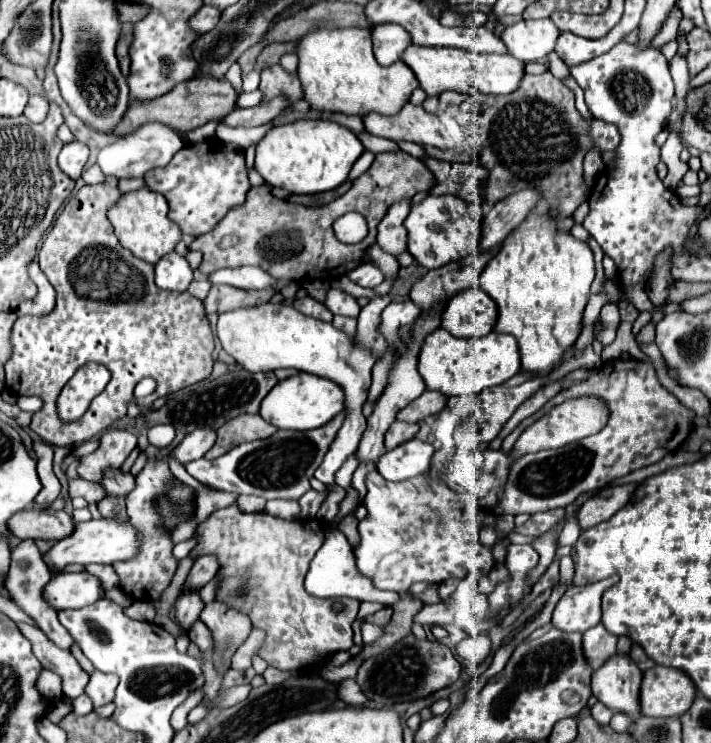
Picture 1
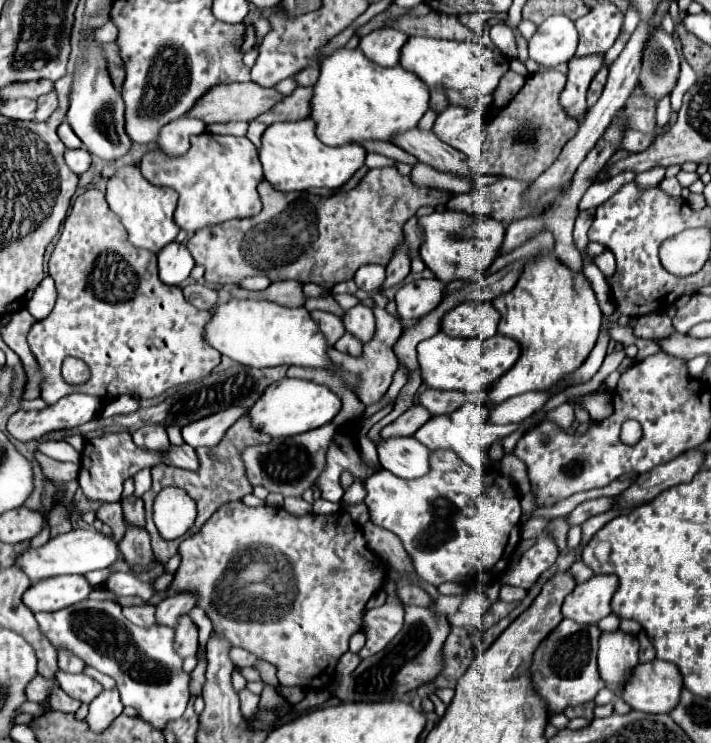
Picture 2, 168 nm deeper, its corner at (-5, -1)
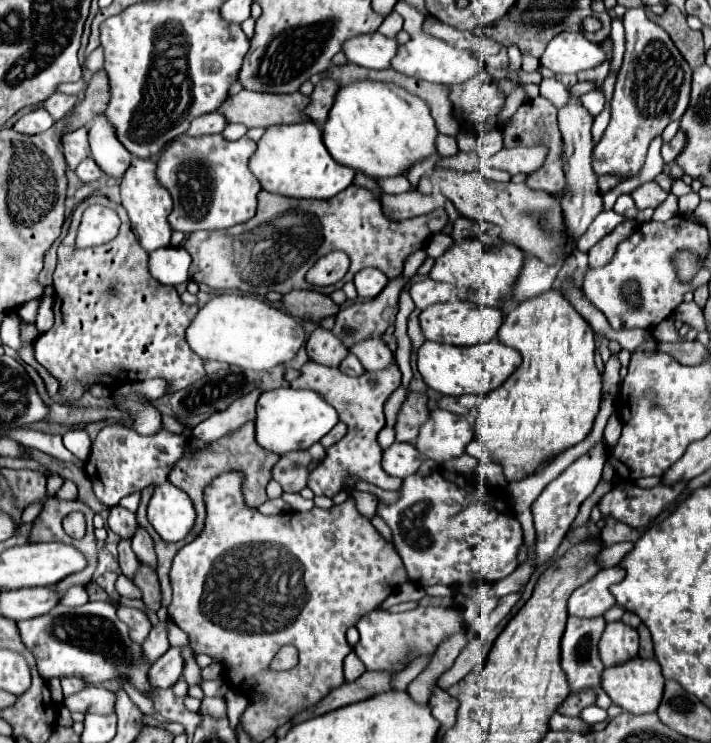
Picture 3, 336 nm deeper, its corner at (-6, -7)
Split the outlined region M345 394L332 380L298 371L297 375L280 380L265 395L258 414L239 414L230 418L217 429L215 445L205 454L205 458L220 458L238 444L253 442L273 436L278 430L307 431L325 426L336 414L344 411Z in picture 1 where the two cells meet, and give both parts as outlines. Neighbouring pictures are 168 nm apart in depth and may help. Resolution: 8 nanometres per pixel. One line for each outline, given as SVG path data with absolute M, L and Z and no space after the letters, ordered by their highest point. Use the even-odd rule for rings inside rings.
M298 371L297 375L280 380L269 394L265 395L258 416L278 430L307 431L325 426L336 414L344 411L344 404L343 389L338 387L335 382Z
M239 414L230 418L217 429L215 445L205 454L205 458L220 458L238 444L269 438L278 428L265 422L258 414Z

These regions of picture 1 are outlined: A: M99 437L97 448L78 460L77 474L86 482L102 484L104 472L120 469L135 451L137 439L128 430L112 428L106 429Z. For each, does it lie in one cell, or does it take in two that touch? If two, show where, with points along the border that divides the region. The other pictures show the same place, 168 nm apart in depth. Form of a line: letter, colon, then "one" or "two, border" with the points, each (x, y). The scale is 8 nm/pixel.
A: one

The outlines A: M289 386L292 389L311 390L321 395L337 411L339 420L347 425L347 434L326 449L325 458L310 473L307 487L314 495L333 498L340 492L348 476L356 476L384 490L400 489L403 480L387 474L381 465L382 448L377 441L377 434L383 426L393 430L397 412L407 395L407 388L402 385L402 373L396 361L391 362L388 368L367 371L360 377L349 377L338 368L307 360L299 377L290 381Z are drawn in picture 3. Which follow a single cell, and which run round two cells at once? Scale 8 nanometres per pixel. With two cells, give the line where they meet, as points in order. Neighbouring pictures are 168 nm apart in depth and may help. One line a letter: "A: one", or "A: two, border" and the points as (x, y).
A: two, border (401, 385), (382, 405), (385, 425)

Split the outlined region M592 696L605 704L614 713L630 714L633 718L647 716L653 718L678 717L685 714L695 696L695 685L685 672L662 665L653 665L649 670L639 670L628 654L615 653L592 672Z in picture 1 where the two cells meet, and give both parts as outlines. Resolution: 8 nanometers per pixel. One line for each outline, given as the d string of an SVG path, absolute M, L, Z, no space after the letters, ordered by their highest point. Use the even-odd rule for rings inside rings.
M615 653L592 672L592 696L614 713L640 717L639 689L643 676L628 654Z
M662 665L642 671L639 689L640 716L653 718L678 717L685 714L695 696L695 685L685 672Z

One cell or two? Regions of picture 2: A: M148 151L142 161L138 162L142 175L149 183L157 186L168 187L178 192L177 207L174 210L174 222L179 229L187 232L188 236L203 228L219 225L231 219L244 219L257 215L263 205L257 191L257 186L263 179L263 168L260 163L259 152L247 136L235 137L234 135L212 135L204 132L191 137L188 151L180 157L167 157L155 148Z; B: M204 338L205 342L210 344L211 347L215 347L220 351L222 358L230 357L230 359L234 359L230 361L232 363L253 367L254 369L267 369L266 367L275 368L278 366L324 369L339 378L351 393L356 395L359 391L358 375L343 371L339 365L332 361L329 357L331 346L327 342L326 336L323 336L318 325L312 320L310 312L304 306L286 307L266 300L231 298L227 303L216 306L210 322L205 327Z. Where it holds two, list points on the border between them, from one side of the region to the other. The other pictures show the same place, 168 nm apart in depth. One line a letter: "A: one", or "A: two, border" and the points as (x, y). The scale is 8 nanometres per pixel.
A: one
B: one

